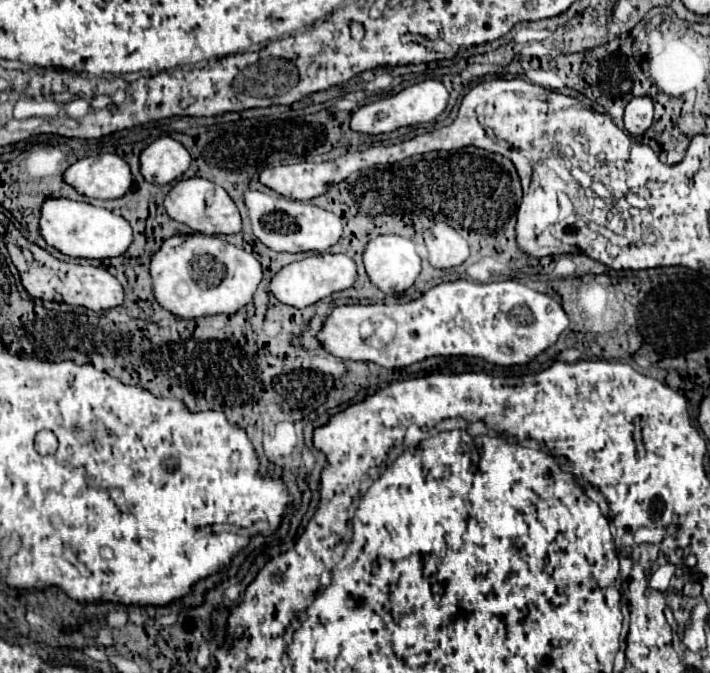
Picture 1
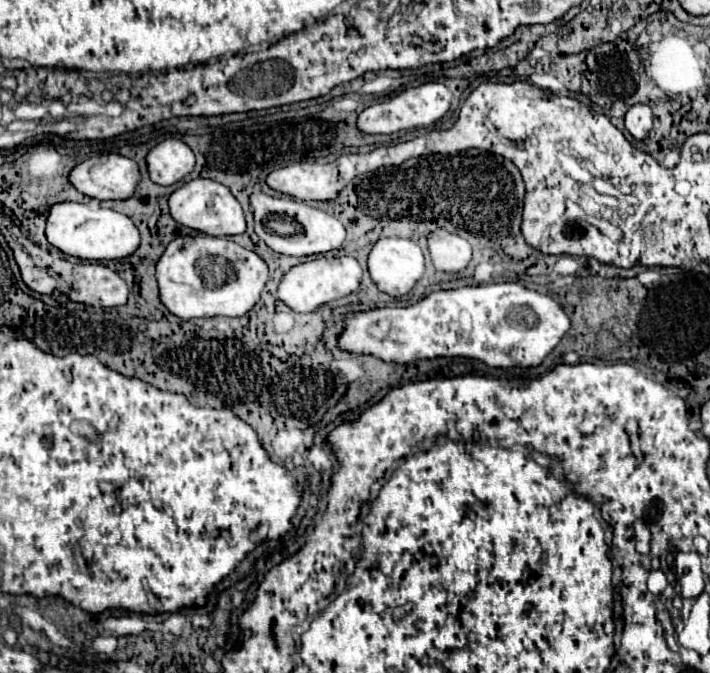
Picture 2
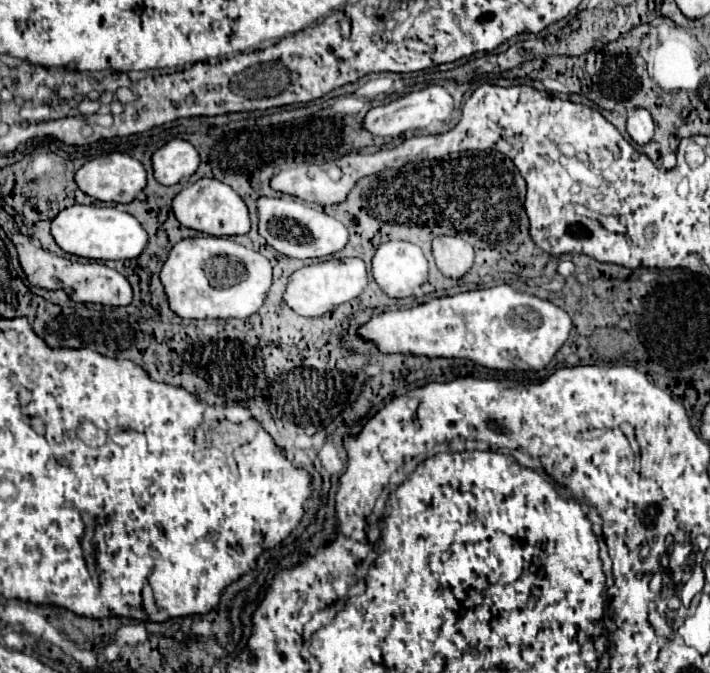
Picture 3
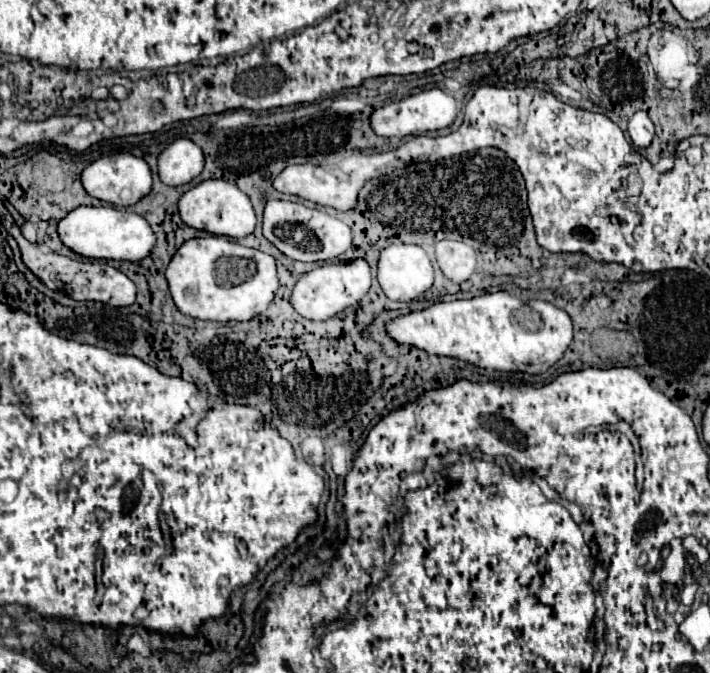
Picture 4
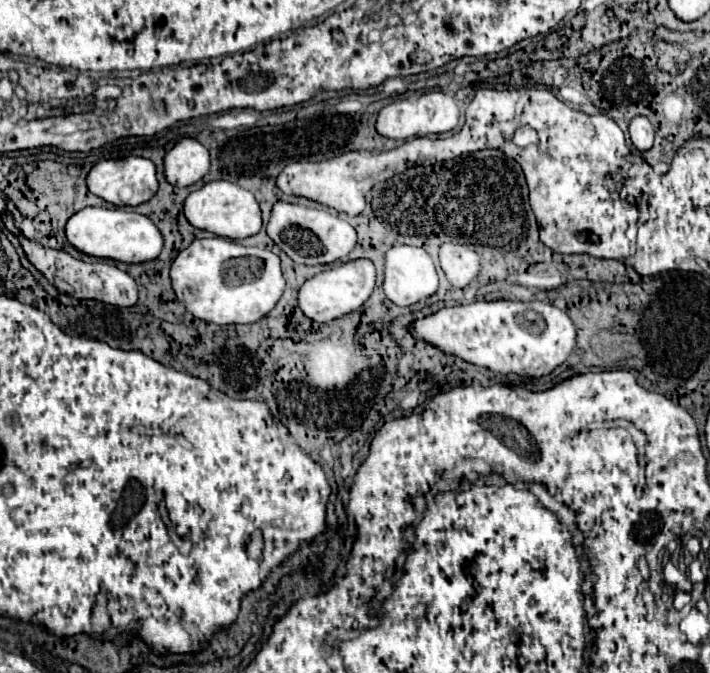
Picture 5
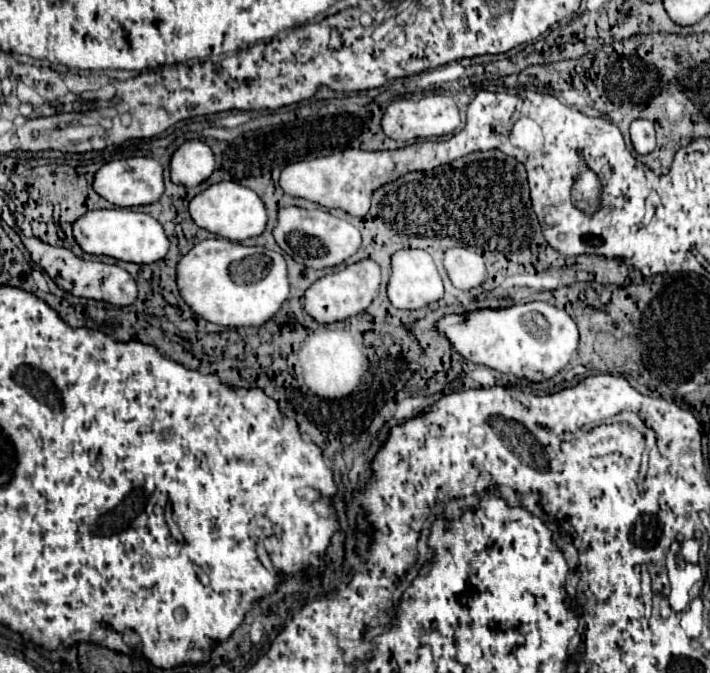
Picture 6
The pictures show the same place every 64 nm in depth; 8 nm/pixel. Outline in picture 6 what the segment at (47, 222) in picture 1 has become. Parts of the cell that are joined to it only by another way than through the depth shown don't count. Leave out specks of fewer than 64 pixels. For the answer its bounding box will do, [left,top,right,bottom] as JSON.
[72,208,168,264]

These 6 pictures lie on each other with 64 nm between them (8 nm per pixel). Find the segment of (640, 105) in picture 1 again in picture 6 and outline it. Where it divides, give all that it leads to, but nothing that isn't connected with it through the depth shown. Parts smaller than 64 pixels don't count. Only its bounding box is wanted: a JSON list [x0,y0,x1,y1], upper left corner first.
[630,118,656,154]

